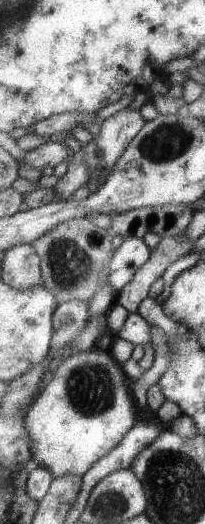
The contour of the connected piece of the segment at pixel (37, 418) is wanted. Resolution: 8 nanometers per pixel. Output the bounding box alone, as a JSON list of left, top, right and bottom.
[25,347,142,479]

